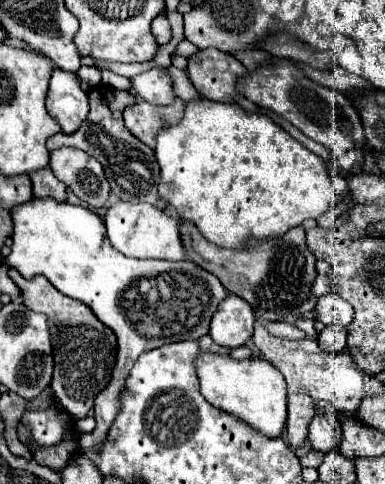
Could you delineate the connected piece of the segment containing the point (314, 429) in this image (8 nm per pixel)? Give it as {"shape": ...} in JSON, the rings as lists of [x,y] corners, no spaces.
{"shape":[[[317,413],[311,421],[311,425],[309,425],[309,435],[307,435],[311,449],[321,451],[321,453],[335,451],[337,445],[339,445],[337,437],[341,439],[341,421],[339,421],[339,427],[337,427],[335,415]]]}

